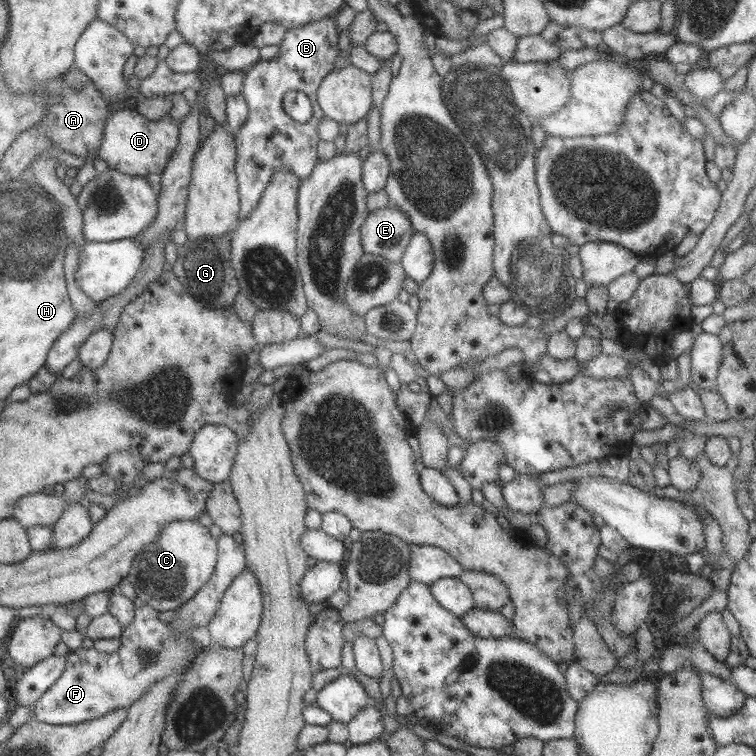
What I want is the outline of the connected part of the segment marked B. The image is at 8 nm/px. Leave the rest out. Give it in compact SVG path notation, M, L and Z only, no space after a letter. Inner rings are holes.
M324 18L288 29L277 54L271 59L255 63L246 71L241 93L249 106L249 115L241 129L233 133L236 145L235 172L241 200L239 221L252 214L274 172L290 171L300 181L312 175L319 161L317 146L320 138L317 128L325 115L317 101L318 87L323 78L335 69L334 63L341 51L338 49L338 43L336 18ZM288 90L305 92L311 100L313 115L307 122L294 121L284 111L282 98Z

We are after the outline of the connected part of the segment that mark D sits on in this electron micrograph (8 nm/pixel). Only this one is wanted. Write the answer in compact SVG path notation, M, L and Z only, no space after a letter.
M128 106L113 112L104 125L103 137L97 157L110 169L137 177L162 175L179 143L180 125L170 115L158 120L142 116L136 108Z

